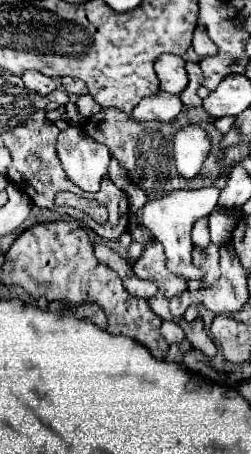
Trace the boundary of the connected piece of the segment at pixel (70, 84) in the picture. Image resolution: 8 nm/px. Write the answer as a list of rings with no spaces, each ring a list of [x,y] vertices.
[[[62,78],[62,88],[70,96],[80,96],[86,92],[86,84],[82,80],[76,80],[76,78]]]

